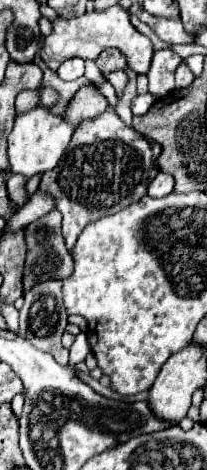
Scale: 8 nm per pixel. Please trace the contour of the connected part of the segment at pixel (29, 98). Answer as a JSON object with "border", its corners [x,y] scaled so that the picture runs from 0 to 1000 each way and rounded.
{"border":[[[101,194],[82,206],[82,236],[140,236],[188,223],[188,194]]]}

